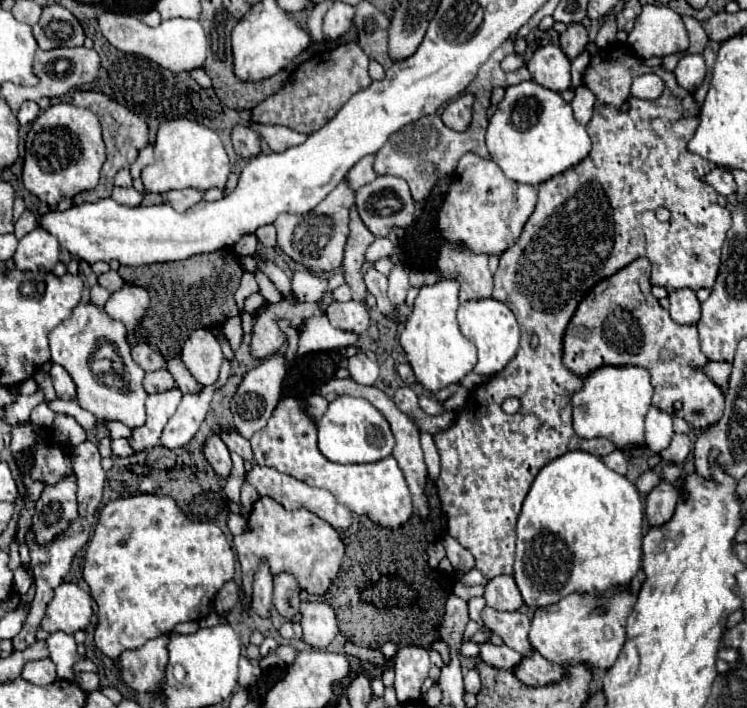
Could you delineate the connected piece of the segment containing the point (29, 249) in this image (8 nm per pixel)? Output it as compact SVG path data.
M35 228L19 240L13 262L19 270L51 272L59 262L57 238L43 228Z

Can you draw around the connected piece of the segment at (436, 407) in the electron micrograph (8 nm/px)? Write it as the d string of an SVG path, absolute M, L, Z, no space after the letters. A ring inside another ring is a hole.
M421 396L419 404L421 404L421 409L431 416L441 414L445 411L444 409L442 410L442 406L437 400L429 398L429 396Z

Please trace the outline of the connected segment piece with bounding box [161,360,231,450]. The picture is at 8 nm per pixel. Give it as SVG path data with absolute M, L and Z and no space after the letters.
M225 360L223 368L221 368L221 376L213 386L205 386L199 394L185 394L183 396L181 404L177 406L177 412L169 418L167 426L163 428L161 444L165 448L169 448L169 450L181 448L195 436L201 422L205 420L213 392L227 382L229 374L231 374L231 360Z

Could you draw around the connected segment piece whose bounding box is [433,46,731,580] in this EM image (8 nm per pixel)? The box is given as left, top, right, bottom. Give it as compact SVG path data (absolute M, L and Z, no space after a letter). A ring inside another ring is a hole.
M613 46L601 48L591 56L591 62L583 72L583 86L597 98L593 118L587 124L593 148L585 160L539 184L535 212L527 220L519 240L501 254L499 270L493 276L493 298L505 302L519 320L521 348L503 372L471 390L465 408L457 414L453 426L433 436L441 458L437 492L443 512L447 514L447 532L475 556L475 568L489 580L499 574L513 574L515 524L521 504L539 470L571 450L585 450L595 456L611 454L615 450L615 444L607 438L585 440L573 430L569 398L581 388L581 378L563 366L561 338L577 302L581 302L597 282L615 274L639 256L649 258L653 266L651 284L663 286L667 292L679 288L691 288L695 292L699 288L711 288L721 262L721 246L731 226L731 214L727 208L717 204L717 192L709 184L701 182L701 176L709 174L715 164L687 150L687 142L693 138L699 122L699 108L693 94L677 84L673 72L649 68L643 64L643 58L631 50ZM647 72L657 74L665 82L665 90L657 100L639 100L631 96L633 78ZM625 102L629 102L629 110L623 112L621 106ZM661 206L671 212L667 222L659 222L655 218L655 210ZM533 334L539 338L535 348L531 346ZM507 398L517 398L521 402L519 412L503 412L501 404Z

